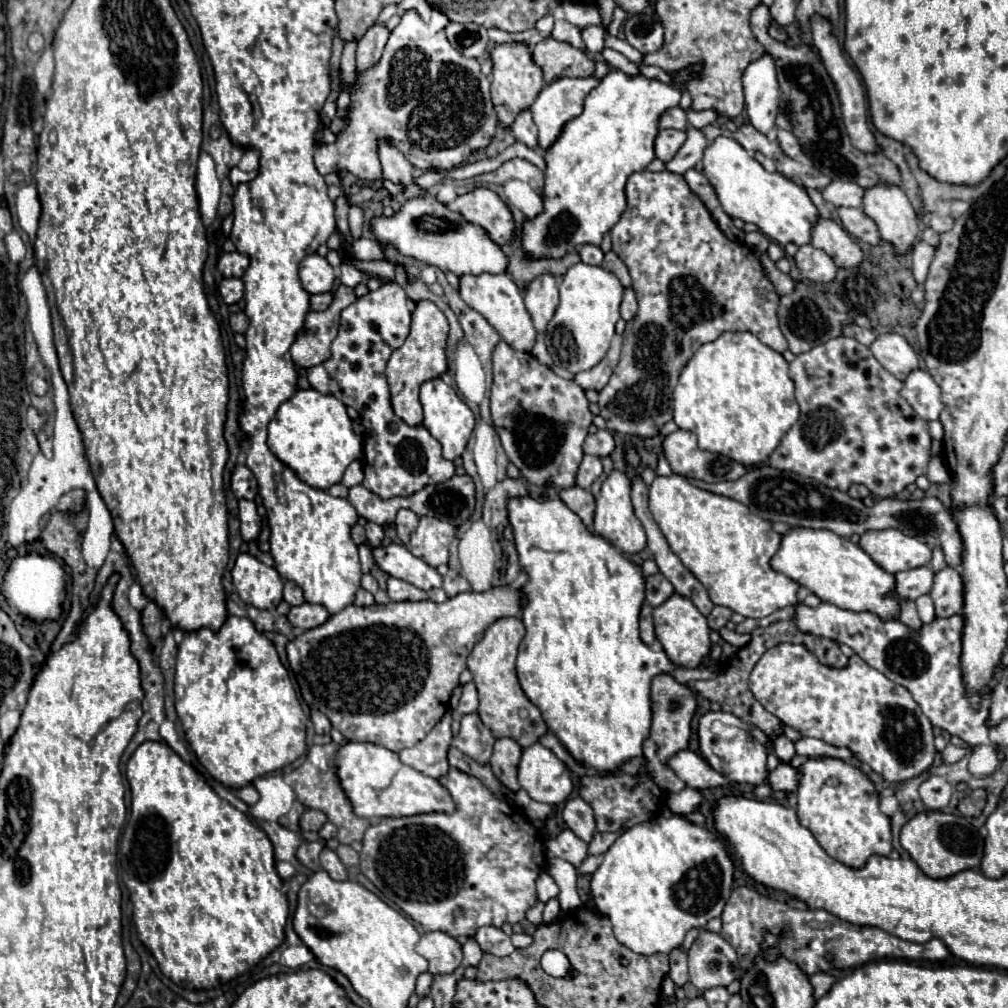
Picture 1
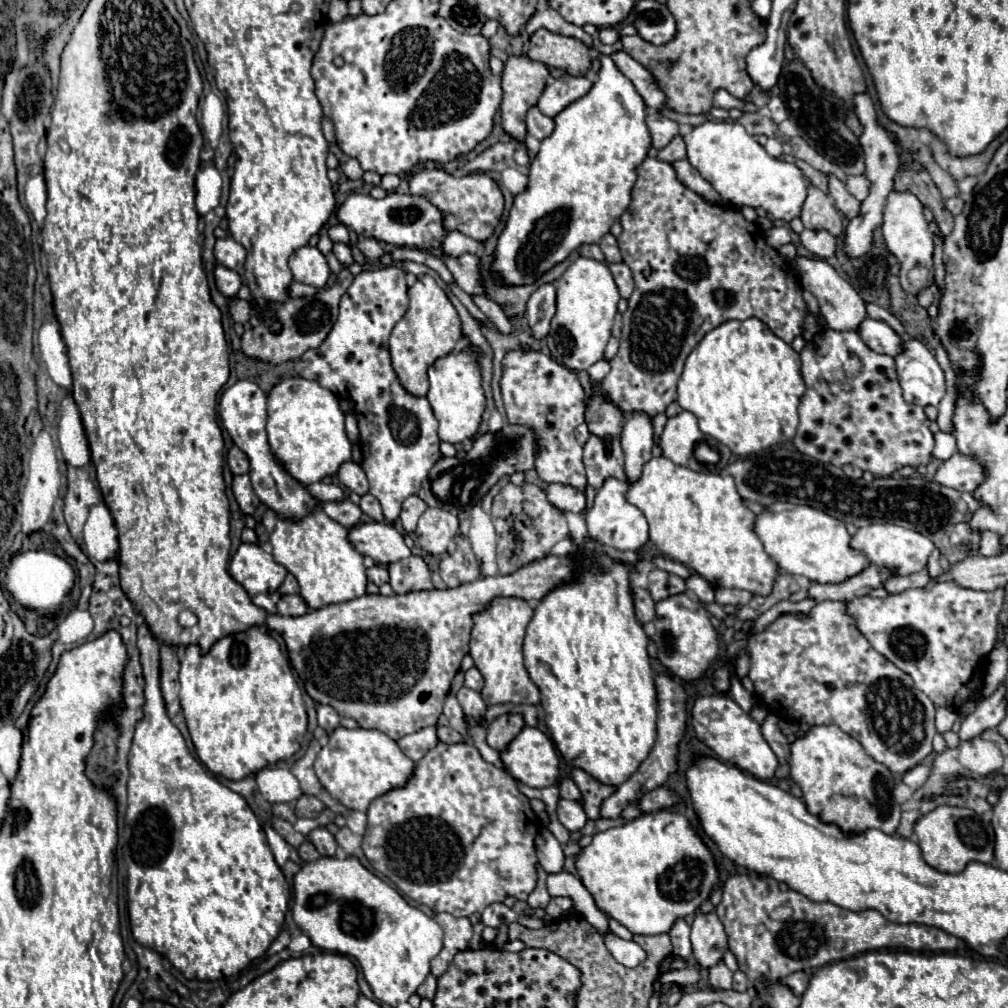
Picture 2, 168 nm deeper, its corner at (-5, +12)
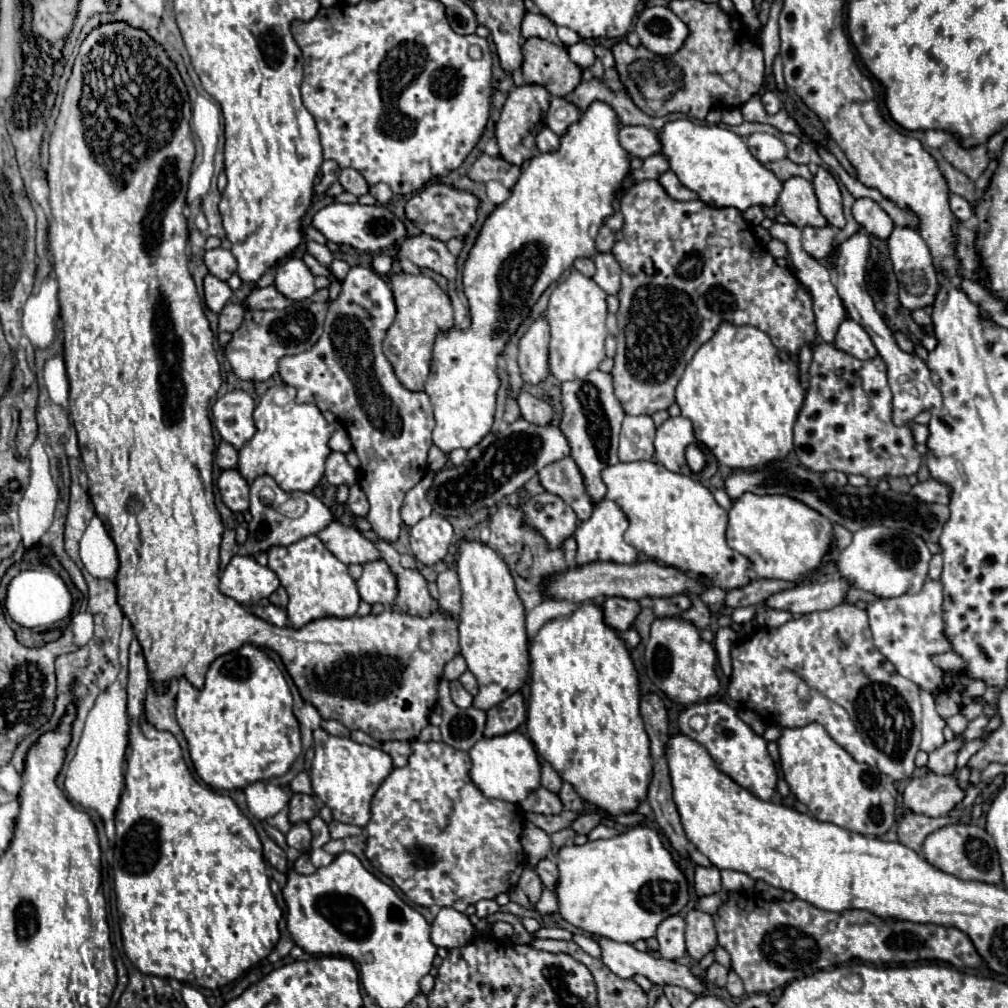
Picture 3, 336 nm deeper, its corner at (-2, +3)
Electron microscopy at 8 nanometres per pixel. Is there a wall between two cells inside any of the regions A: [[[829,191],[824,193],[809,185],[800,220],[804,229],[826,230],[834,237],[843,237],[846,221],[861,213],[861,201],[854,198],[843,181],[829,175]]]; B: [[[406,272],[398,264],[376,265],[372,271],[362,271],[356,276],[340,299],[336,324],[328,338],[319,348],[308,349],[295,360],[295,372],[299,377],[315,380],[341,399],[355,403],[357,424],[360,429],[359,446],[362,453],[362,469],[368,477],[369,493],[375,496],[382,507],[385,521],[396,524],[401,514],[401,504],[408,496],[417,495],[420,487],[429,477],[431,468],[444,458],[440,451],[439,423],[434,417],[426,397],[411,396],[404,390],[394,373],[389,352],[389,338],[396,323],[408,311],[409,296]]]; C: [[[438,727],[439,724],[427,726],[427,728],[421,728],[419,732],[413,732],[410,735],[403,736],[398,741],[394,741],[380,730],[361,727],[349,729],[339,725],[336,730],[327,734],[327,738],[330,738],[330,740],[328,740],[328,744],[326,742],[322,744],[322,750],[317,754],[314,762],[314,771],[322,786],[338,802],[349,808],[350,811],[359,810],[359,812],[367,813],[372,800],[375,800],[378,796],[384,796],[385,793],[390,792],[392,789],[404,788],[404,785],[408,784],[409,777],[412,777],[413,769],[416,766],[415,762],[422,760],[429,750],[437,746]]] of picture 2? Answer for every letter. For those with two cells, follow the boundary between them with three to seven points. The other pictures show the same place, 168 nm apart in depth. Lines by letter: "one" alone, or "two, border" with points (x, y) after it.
A: two, border (828, 193), (832, 203), (846, 220)
B: one
C: two, border (397, 741), (396, 743), (400, 749), (414, 763)

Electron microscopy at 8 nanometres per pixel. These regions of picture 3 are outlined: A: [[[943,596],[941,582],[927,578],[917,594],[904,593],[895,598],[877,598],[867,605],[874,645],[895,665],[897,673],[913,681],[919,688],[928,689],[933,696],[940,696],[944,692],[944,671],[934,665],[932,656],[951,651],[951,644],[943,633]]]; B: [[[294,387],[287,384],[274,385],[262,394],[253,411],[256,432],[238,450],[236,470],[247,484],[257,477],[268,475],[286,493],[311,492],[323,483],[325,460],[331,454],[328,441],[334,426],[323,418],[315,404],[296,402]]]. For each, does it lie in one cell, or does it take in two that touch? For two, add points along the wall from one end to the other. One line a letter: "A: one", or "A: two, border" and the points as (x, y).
A: one
B: one

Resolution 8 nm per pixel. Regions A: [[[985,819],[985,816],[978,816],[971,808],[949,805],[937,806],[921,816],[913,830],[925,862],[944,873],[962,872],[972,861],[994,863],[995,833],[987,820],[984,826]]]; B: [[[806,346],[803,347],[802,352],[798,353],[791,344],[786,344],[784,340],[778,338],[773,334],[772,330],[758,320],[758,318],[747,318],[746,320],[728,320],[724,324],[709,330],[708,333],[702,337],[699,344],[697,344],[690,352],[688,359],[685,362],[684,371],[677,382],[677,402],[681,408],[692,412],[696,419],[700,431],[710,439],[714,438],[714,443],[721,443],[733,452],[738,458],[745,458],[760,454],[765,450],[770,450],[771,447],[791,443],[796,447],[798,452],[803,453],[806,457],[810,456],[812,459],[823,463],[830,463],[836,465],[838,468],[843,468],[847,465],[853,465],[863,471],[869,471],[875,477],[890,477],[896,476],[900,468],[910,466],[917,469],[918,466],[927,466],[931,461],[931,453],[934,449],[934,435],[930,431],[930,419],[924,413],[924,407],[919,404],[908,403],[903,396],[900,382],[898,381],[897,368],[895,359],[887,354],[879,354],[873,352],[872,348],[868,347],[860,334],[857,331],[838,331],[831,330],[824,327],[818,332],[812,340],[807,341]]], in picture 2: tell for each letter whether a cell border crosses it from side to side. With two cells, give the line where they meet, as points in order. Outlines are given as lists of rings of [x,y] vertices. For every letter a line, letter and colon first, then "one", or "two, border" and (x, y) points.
A: one
B: two, border (800, 353), (800, 375), (805, 385), (805, 392), (797, 405), (798, 424), (790, 442)

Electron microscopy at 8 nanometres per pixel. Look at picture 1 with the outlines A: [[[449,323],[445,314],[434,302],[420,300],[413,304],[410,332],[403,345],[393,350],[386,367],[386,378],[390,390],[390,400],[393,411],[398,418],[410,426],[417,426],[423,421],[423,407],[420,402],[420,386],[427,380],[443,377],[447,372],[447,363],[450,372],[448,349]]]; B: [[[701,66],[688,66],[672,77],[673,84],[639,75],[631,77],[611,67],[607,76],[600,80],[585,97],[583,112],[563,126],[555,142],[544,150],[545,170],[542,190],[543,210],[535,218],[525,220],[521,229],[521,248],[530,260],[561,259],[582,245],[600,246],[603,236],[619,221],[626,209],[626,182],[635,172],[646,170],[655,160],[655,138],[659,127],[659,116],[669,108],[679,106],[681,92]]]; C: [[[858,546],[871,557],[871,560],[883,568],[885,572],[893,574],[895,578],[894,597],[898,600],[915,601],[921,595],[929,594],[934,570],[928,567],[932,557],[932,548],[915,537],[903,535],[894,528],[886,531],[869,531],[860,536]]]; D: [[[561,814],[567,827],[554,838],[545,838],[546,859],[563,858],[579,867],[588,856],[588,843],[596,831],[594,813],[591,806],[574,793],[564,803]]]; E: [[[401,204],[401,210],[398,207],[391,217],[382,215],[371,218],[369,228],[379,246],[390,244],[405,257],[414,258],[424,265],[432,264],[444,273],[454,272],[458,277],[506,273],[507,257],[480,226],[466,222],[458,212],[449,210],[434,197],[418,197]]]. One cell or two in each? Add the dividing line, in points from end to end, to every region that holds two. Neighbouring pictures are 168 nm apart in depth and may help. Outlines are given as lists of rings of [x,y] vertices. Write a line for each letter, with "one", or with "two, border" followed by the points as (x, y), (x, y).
A: one
B: one
C: two, border (927, 566), (920, 565), (911, 569), (896, 571), (893, 574)
D: two, border (567, 827), (577, 835), (587, 843)
E: one

